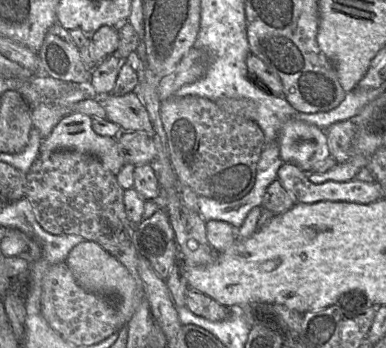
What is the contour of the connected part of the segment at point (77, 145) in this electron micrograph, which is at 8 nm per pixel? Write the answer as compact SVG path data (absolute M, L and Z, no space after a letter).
M80 112L62 118L51 133L42 139L39 156L56 150L69 149L97 157L103 167L115 176L123 167L124 159L115 138L100 136L92 130L92 118Z

